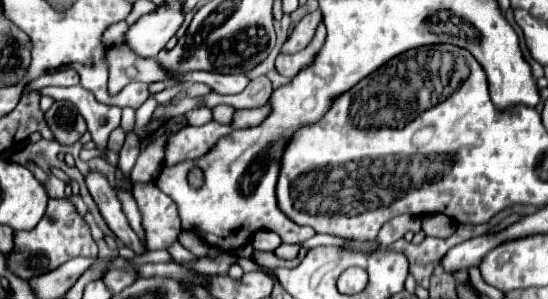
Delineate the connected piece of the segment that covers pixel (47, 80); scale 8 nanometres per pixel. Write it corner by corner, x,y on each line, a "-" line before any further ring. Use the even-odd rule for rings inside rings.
70,68
57,70
54,73
43,75
26,85
23,93
29,93
34,90
39,90
45,86
63,86
69,87
79,83
78,73

